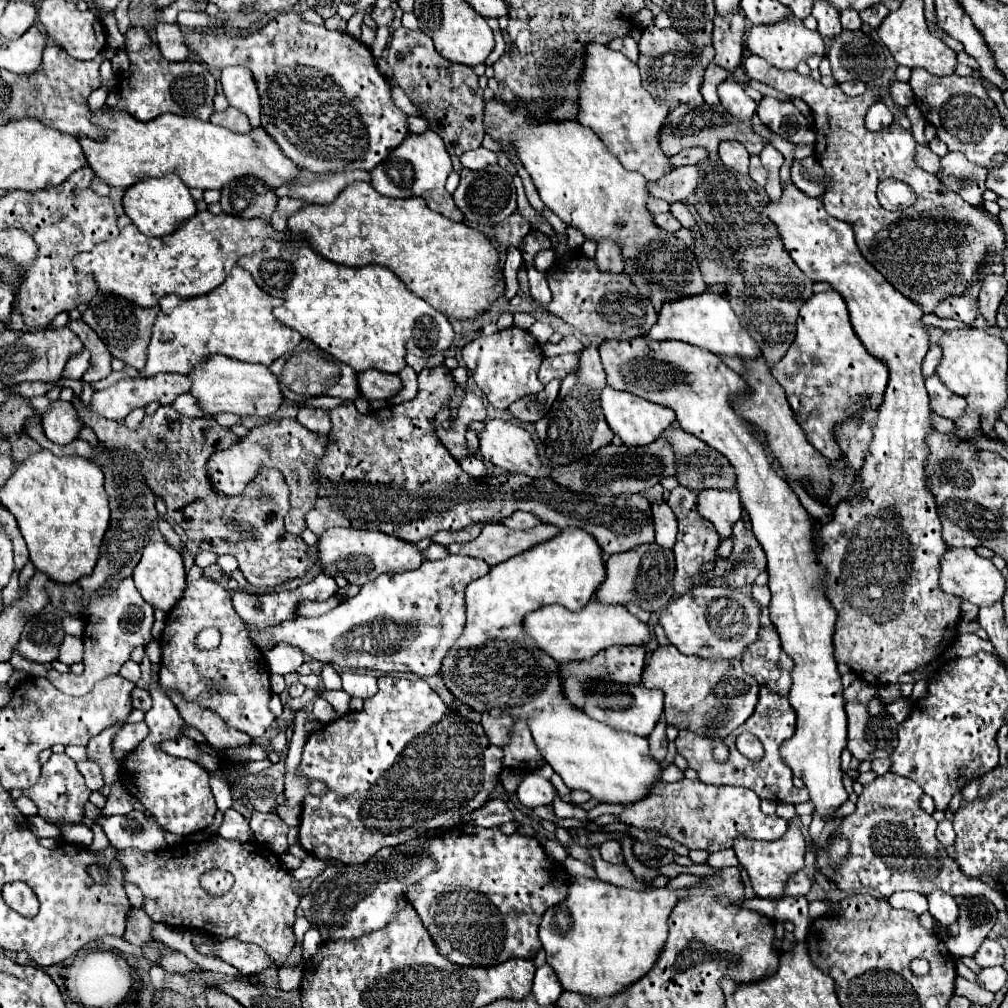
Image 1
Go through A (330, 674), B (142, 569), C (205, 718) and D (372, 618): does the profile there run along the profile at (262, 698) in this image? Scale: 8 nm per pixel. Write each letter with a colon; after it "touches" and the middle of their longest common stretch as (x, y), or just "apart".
A: apart
B: touches (178, 599)
C: touches (213, 711)
D: touches (252, 642)

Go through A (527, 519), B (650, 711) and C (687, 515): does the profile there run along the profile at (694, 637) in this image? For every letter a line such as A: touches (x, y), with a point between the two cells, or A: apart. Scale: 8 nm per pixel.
A: apart
B: apart
C: touches (685, 592)

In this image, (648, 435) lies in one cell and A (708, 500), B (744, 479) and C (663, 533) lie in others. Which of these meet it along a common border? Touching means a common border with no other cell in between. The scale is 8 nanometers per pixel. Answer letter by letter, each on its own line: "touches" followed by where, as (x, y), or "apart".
A: apart
B: touches (645, 399)
C: apart

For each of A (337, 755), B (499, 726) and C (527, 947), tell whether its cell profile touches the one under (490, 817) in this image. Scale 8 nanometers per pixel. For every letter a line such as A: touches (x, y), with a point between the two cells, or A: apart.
A: touches (474, 810)
B: apart
C: touches (479, 825)

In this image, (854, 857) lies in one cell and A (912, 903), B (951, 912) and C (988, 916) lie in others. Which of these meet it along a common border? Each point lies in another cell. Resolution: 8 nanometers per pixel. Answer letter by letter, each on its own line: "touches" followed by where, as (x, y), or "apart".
A: touches (908, 890)
B: touches (942, 890)
C: touches (984, 898)

